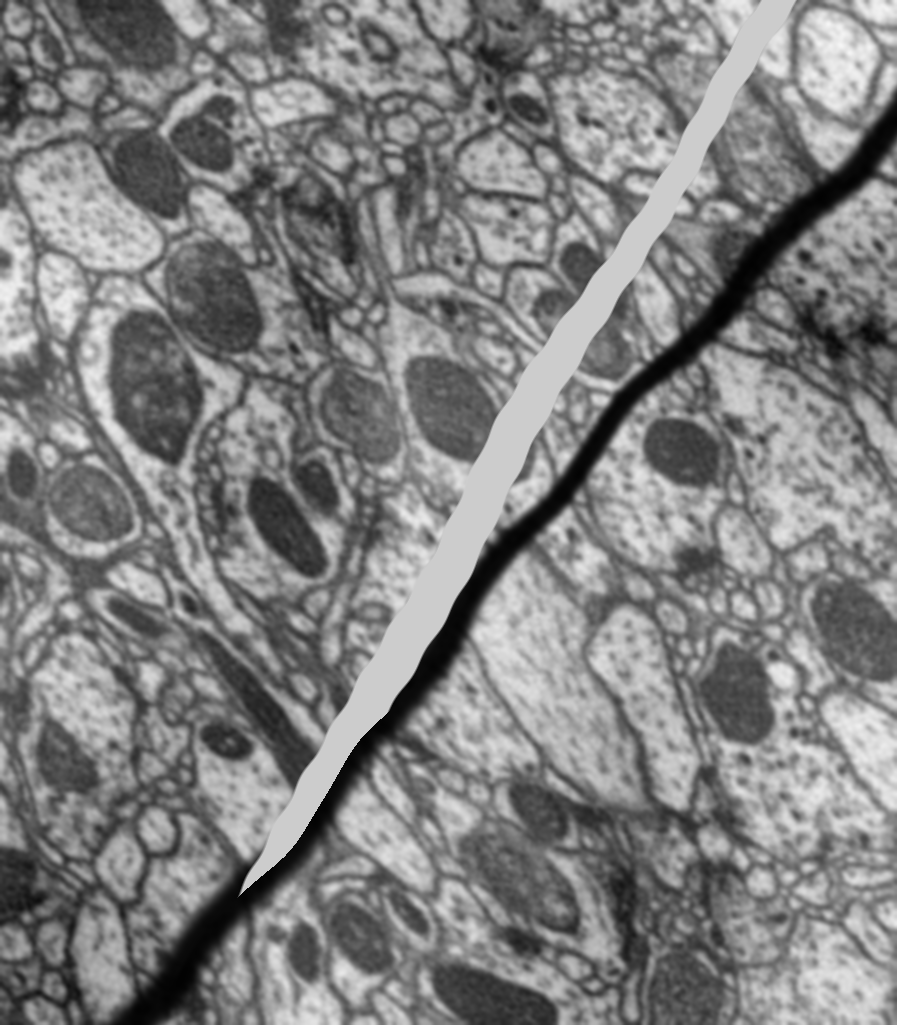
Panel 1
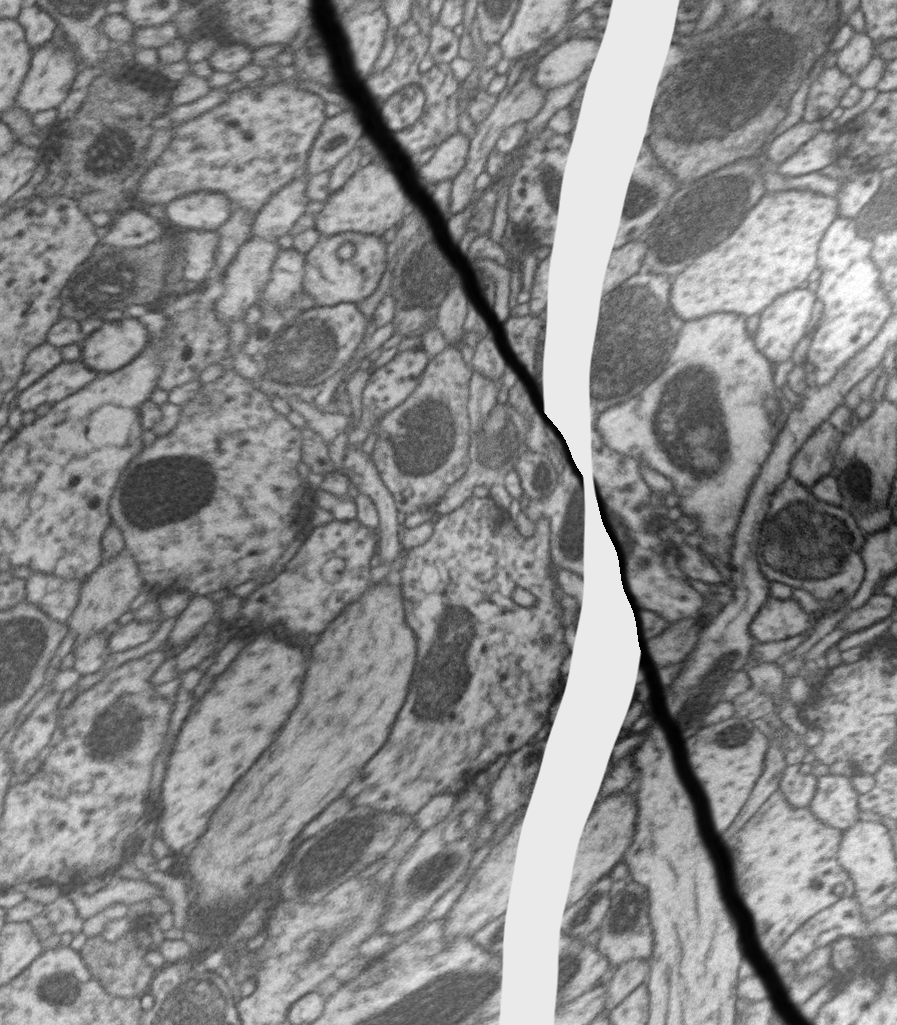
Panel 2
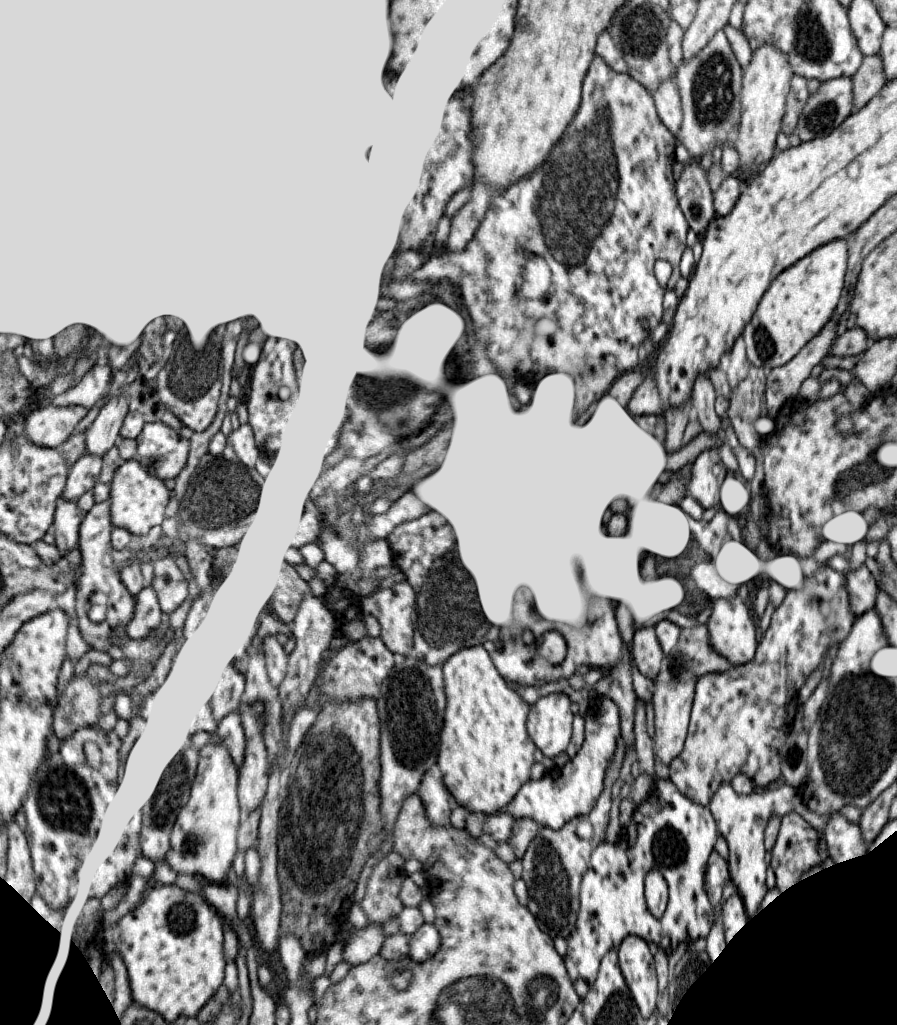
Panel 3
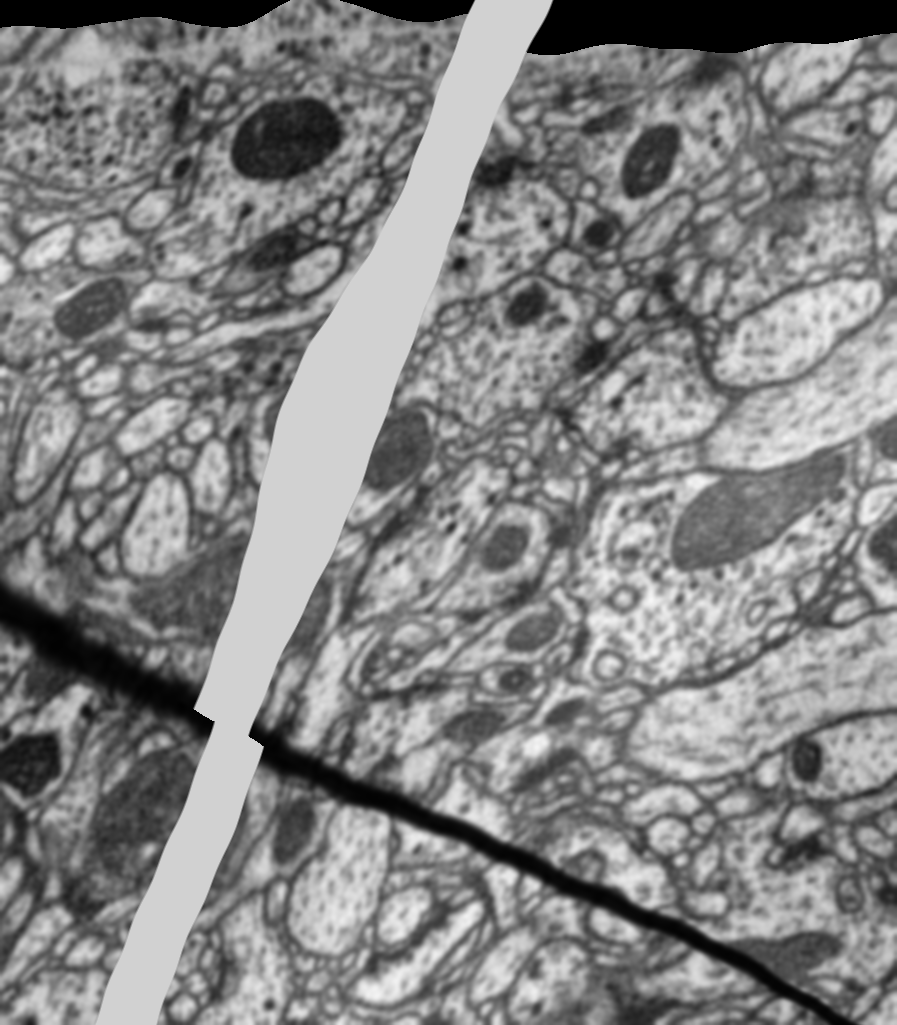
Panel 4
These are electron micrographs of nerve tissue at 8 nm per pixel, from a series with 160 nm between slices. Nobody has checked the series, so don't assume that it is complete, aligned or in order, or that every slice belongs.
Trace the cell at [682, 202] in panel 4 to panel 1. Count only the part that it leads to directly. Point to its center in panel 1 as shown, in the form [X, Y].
[742, 546]

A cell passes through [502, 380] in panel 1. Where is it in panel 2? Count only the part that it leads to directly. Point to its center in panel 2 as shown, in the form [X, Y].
[362, 473]

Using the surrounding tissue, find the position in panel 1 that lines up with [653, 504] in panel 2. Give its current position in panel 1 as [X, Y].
[215, 466]

